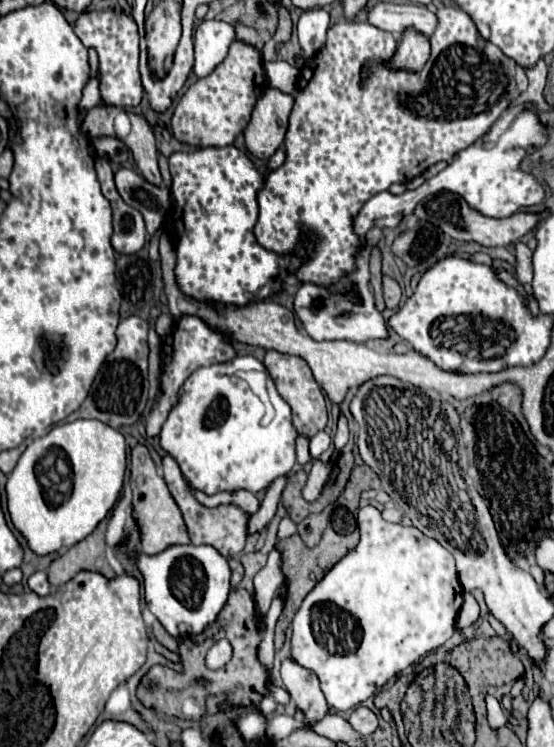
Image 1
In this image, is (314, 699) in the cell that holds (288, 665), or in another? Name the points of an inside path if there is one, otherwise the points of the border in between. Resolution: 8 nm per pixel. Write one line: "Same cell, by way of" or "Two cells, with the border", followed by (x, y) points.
Same cell, by way of (300, 682)

